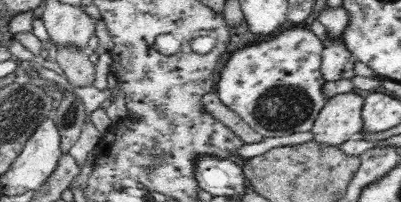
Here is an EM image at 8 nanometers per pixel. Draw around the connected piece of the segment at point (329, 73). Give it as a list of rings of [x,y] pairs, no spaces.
[[[331,42],[324,47],[321,67],[324,79],[337,81],[355,76],[353,67],[356,60],[342,43]]]

